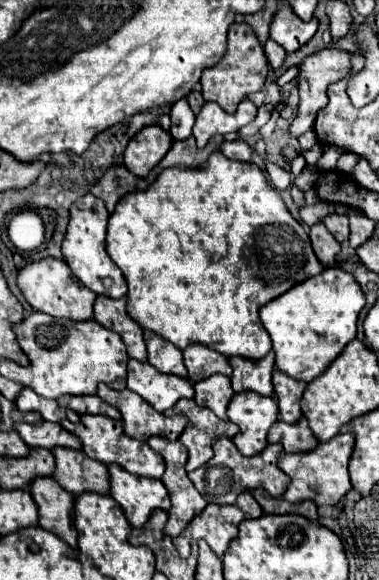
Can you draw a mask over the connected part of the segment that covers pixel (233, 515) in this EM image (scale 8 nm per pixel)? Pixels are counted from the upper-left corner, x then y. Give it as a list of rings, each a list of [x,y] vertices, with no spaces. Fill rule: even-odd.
[[[250,491],[240,493],[234,505],[214,505],[214,503],[210,503],[210,505],[206,505],[206,509],[204,509],[198,517],[194,517],[194,521],[190,521],[190,525],[174,539],[174,547],[178,549],[178,553],[180,553],[182,557],[188,557],[188,555],[190,555],[190,543],[204,539],[204,541],[212,547],[212,551],[214,551],[218,557],[222,557],[224,551],[228,549],[228,543],[238,535],[238,525],[240,525],[240,521],[244,521],[246,517],[260,517],[260,515],[262,515],[262,507],[258,505],[258,501],[252,497]]]

